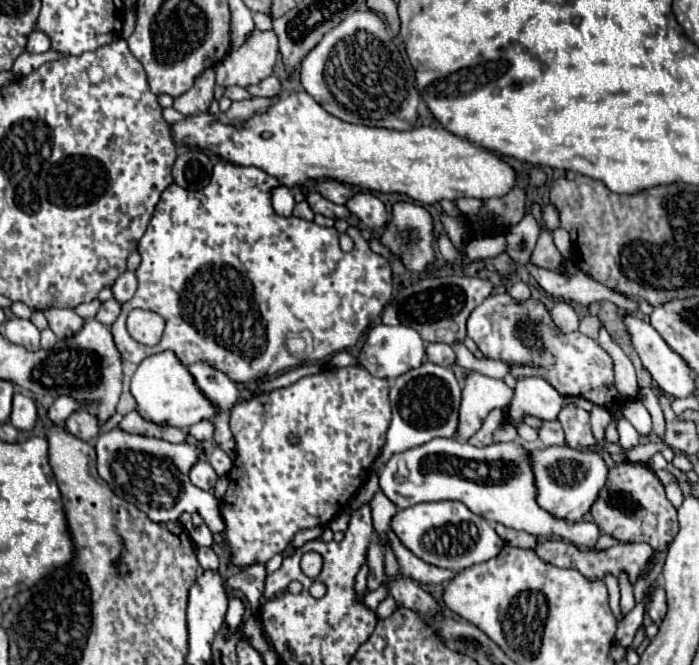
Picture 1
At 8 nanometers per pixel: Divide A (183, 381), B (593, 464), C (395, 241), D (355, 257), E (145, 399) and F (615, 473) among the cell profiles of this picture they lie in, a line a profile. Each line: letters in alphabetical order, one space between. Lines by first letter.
A E
B
C
D
F

